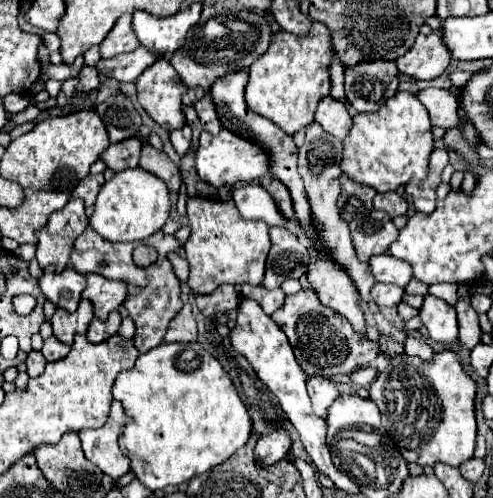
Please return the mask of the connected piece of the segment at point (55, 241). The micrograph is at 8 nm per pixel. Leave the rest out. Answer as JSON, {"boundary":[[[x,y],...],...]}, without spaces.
{"boundary":[[[70,197],[66,207],[54,211],[48,223],[36,231],[36,259],[42,269],[54,265],[58,271],[64,271],[70,263],[70,253],[76,237],[88,225],[88,217],[84,213],[84,203],[80,199]]]}

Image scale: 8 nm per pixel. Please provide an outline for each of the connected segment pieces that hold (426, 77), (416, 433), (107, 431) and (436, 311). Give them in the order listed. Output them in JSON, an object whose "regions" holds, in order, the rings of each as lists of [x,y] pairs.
{"regions":[[[[418,35],[414,47],[400,59],[396,59],[396,65],[400,73],[406,73],[420,81],[432,81],[438,79],[446,67],[450,65],[450,57],[446,47],[440,43],[440,35]]],[[[442,351],[434,355],[432,361],[422,361],[418,357],[398,355],[380,371],[376,381],[370,385],[370,399],[378,405],[382,413],[382,425],[388,435],[392,435],[406,463],[416,463],[420,467],[434,467],[436,463],[446,463],[450,467],[460,467],[464,461],[474,457],[476,445],[476,419],[474,419],[474,395],[476,381],[468,377],[454,351]]],[[[114,401],[110,417],[100,429],[80,431],[84,457],[114,479],[120,479],[124,473],[130,471],[128,459],[122,455],[118,447],[118,433],[122,425],[124,425],[124,409],[118,401]]],[[[428,293],[420,307],[420,319],[422,319],[422,325],[428,329],[428,335],[432,341],[442,345],[450,345],[452,341],[456,341],[458,337],[456,311],[446,301]]]]}

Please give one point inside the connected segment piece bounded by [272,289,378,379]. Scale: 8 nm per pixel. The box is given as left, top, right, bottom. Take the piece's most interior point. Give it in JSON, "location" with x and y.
{"location":[325,343]}

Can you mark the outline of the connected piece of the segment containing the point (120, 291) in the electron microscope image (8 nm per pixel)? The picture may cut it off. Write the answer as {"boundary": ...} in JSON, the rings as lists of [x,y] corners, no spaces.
{"boundary":[[[88,275],[88,285],[82,291],[82,297],[94,305],[94,315],[104,321],[108,313],[116,311],[126,295],[126,283],[110,281],[100,275]]]}

